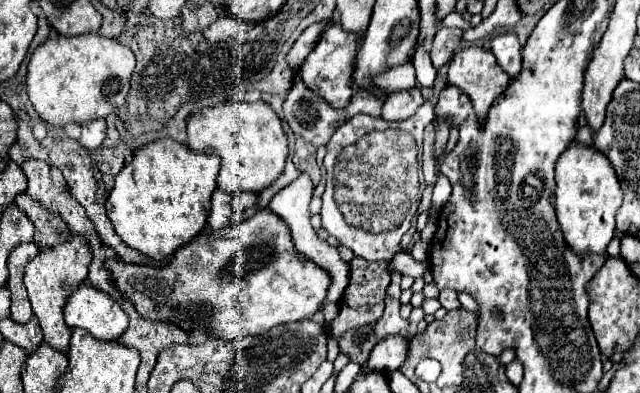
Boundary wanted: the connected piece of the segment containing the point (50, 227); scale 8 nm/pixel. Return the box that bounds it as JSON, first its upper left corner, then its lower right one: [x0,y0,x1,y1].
[16,192,68,248]

